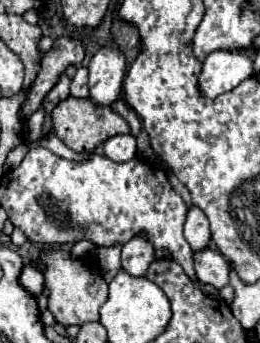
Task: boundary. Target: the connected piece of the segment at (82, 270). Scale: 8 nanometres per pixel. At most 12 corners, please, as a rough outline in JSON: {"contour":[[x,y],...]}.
{"contour":[[69,253],[41,259],[49,311],[63,327],[99,319],[107,283]]}

